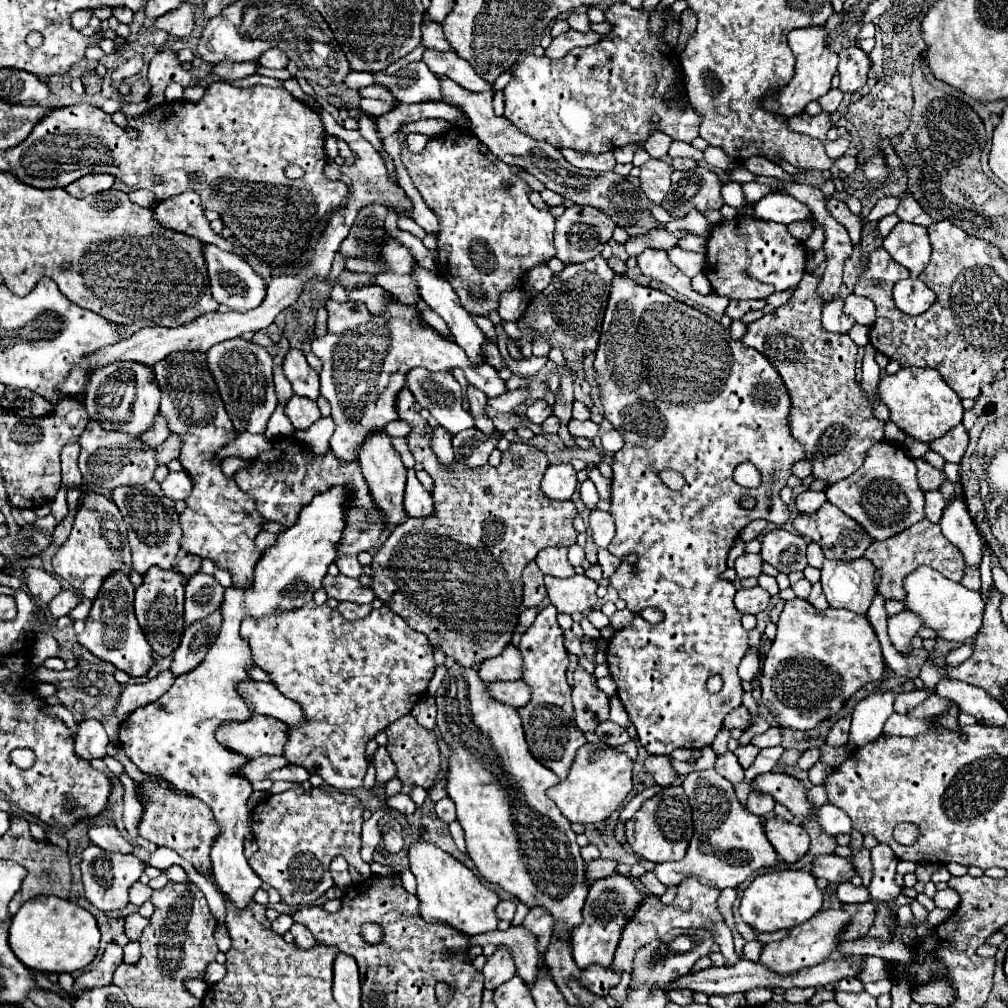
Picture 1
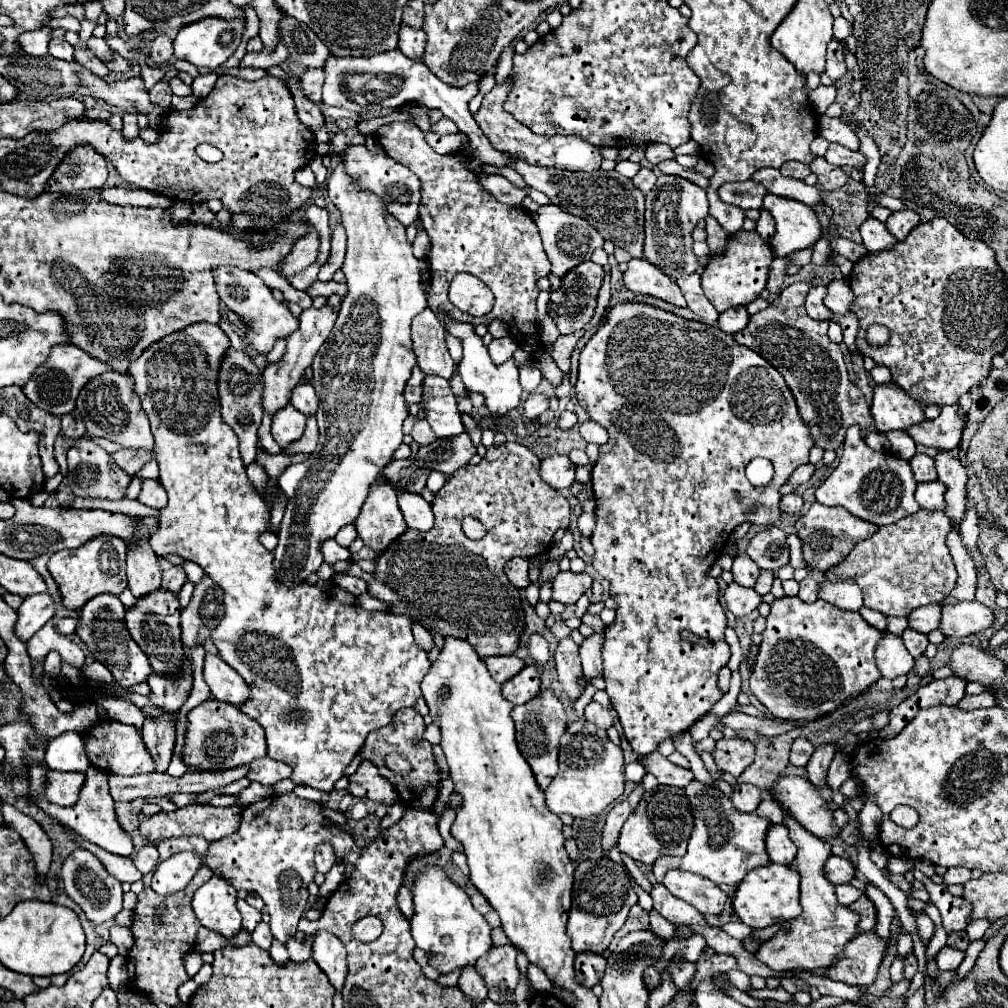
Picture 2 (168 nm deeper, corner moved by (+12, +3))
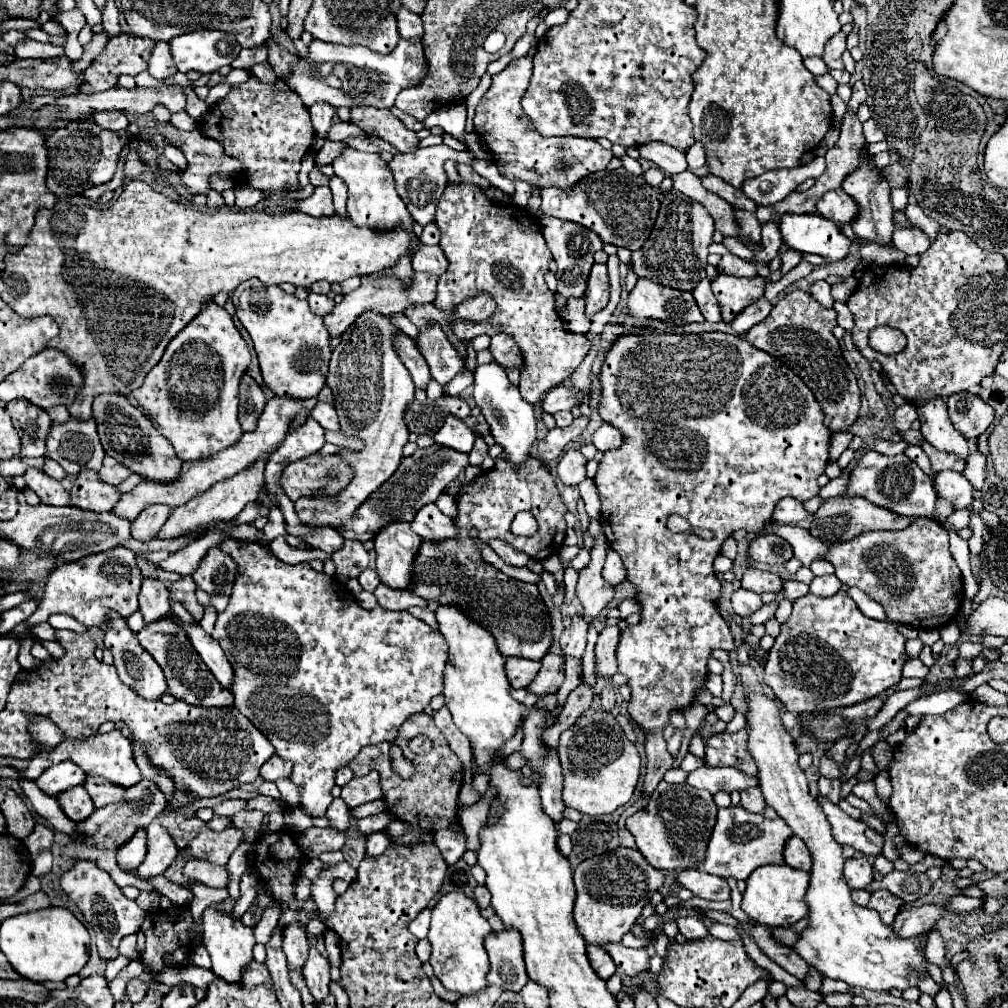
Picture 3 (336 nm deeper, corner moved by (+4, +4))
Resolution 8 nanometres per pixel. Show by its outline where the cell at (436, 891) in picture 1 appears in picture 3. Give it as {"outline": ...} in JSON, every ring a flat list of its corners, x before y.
{"outline":[[452,891,443,895,433,907,429,943,431,943,431,959,433,971,437,979,449,991,457,991,461,995,471,995,483,987,487,987,485,975,489,971,489,959,483,947,485,935,491,933,489,921,481,915,479,905,469,899,465,893]]}

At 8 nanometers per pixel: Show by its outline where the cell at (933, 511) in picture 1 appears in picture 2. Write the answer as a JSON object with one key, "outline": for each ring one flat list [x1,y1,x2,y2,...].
{"outline":[[939,480,921,482,917,486,915,498,917,498,919,506,925,510,945,510,945,492,947,492,947,488]]}

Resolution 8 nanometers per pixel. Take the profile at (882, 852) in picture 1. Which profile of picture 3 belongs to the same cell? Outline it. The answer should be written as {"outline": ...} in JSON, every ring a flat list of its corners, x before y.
{"outline":[[879,773,875,779,875,787,877,787,877,797,881,799,883,805,889,805,889,797,891,797,891,781,889,781,889,773]]}

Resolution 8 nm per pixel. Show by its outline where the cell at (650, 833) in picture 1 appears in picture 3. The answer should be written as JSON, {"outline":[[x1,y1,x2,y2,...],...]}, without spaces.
{"outline":[[661,781,657,785,657,789,653,791,649,805,641,811,637,811,635,815,627,817,627,829,631,831,631,835,637,841,639,851,643,853,643,857,649,861,649,865,653,865,655,869,687,869,691,863,701,861,701,857,705,855,707,849,707,841,711,837,713,825,715,825,715,817,717,817,717,805,713,801,713,795,709,791,701,791,695,789,687,783,679,783,679,785,671,785]]}

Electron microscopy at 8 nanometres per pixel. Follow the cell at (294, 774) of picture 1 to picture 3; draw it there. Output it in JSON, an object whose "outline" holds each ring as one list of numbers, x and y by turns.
{"outline":[[273,755,265,765,261,767,261,777,265,781,277,781,291,777,291,761,283,761,279,755]]}

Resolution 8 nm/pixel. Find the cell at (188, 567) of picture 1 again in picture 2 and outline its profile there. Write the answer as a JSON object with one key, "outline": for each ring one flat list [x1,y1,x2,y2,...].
{"outline":[[171,566,169,570,163,572,163,582,161,582,161,590,169,590,173,594,177,594,181,590,181,586,185,584,187,576,183,572,181,566]]}

